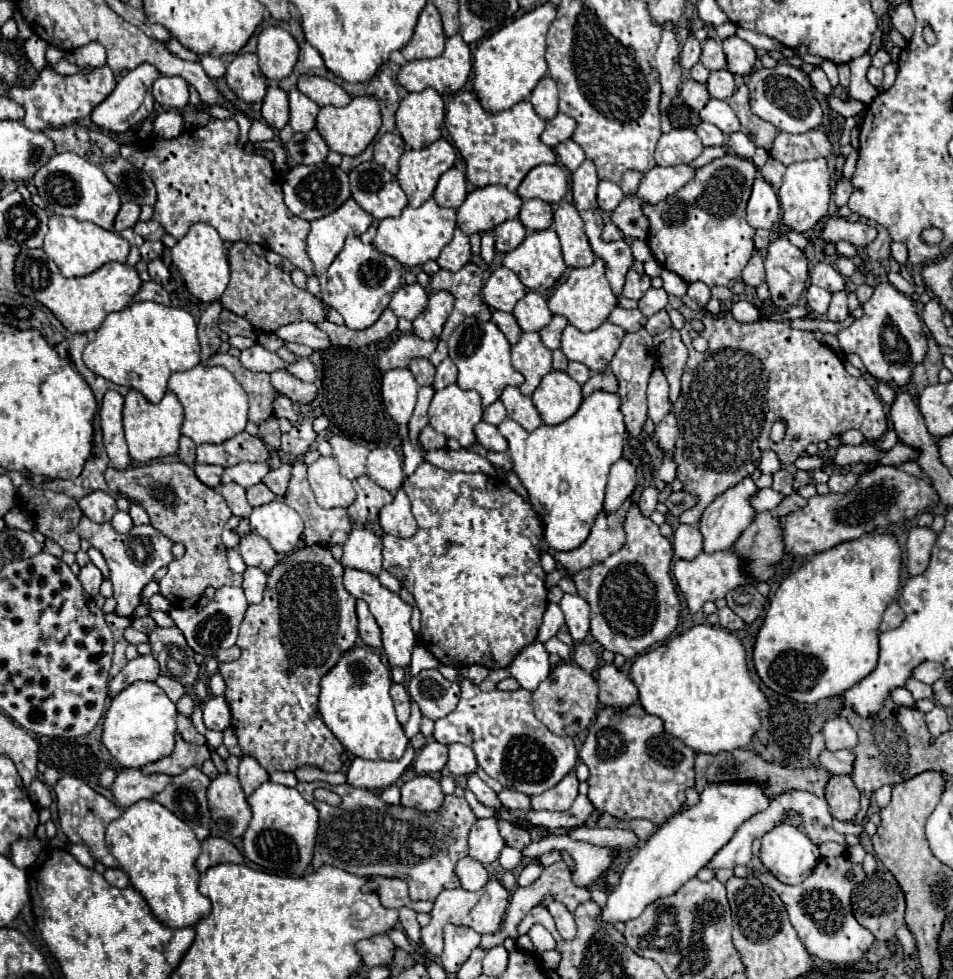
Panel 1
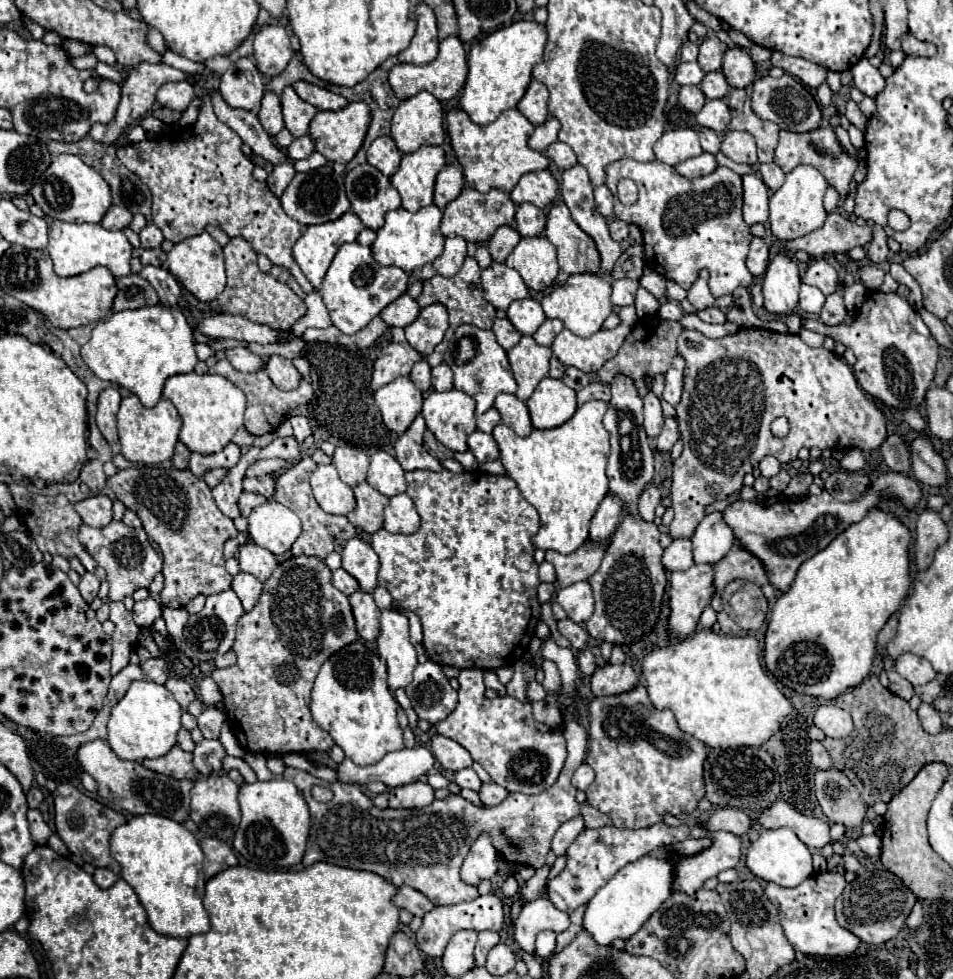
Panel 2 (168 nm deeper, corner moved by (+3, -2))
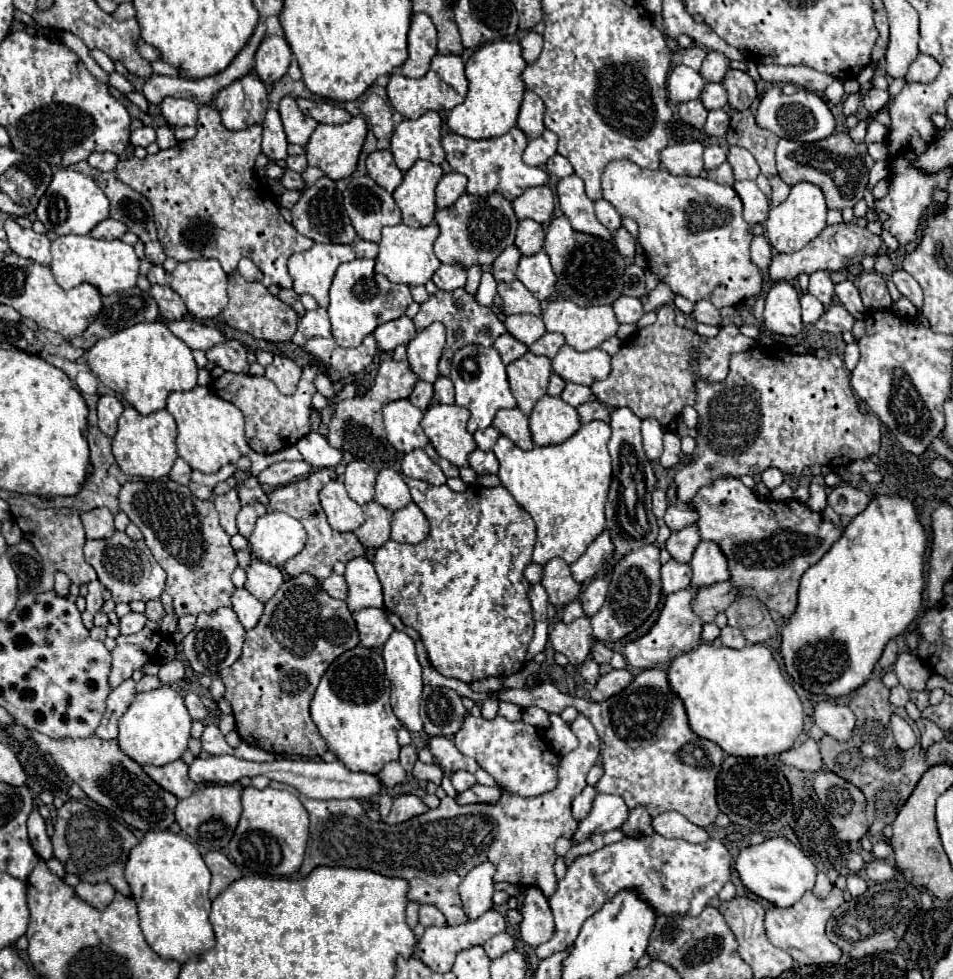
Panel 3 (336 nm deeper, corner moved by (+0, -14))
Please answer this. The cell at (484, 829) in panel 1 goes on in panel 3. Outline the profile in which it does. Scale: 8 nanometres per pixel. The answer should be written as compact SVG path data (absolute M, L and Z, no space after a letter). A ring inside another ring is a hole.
M481 862L461 882L459 896L463 900L463 908L469 916L469 920L479 918L483 912L493 908L491 896L495 892L495 882L493 882L495 872L497 870L491 862Z

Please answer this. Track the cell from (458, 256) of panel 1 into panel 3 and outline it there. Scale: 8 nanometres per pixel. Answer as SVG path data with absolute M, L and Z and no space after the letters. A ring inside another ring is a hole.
M459 262L455 264L441 264L441 268L433 274L433 282L439 290L457 290L463 288L467 282L467 270Z

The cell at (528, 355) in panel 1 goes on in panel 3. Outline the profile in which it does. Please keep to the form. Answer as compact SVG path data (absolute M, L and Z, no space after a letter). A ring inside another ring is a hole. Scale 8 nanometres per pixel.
M527 352L507 366L507 376L511 392L517 400L517 408L525 416L529 416L535 402L547 392L551 376L551 360Z

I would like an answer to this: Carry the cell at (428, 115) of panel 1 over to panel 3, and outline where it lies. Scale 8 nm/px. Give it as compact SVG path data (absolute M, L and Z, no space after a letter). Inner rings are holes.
M425 112L417 120L403 120L391 138L391 152L399 170L409 170L415 160L441 164L445 150L441 148L441 118L437 112Z

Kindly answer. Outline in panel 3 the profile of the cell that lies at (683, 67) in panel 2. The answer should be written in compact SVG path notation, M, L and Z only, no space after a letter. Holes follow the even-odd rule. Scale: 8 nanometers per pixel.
M683 64L675 66L667 78L667 92L669 92L669 100L673 104L697 100L701 96L703 86L705 86L705 82L703 82L701 74Z

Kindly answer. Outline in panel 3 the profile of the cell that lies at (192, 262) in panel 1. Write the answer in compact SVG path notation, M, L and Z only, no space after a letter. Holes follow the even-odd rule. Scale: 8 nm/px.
M215 258L179 262L171 272L171 288L183 298L187 310L197 318L215 318L227 306L227 274Z

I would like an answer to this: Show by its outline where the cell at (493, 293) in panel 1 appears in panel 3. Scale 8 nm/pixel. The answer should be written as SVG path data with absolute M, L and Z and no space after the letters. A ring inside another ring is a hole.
M519 280L499 282L499 284L497 284L497 290L499 290L499 296L503 298L501 312L503 312L505 316L521 314L521 312L535 314L535 316L541 314L539 302L533 298L533 294L531 294Z

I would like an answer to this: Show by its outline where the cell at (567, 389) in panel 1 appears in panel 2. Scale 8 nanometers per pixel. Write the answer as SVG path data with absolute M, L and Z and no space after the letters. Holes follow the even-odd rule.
M544 378L526 402L534 428L556 428L576 412L576 392L562 380Z

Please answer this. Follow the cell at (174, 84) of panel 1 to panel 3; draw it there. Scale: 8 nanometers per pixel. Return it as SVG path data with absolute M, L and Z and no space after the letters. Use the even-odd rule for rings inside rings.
M165 98L161 102L161 114L171 126L195 126L199 106L187 98Z

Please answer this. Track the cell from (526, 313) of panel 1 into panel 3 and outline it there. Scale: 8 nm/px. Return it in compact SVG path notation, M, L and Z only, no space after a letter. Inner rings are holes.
M513 314L513 316L505 318L505 326L507 326L509 334L515 336L525 346L531 346L547 332L543 320L533 314Z

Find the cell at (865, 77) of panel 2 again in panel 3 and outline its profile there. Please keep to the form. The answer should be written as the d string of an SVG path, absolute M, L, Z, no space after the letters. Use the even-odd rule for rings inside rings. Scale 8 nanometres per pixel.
M871 88L867 90L867 94L863 96L863 106L867 108L869 114L875 114L879 112L889 100L889 92L887 90L877 90L877 88Z

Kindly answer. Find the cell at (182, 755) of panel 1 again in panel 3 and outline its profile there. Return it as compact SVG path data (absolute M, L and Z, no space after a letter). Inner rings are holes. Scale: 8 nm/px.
M175 760L171 764L165 764L161 768L155 766L143 766L143 770L167 792L175 794L177 798L189 798L197 784L189 778L187 764L183 760Z

